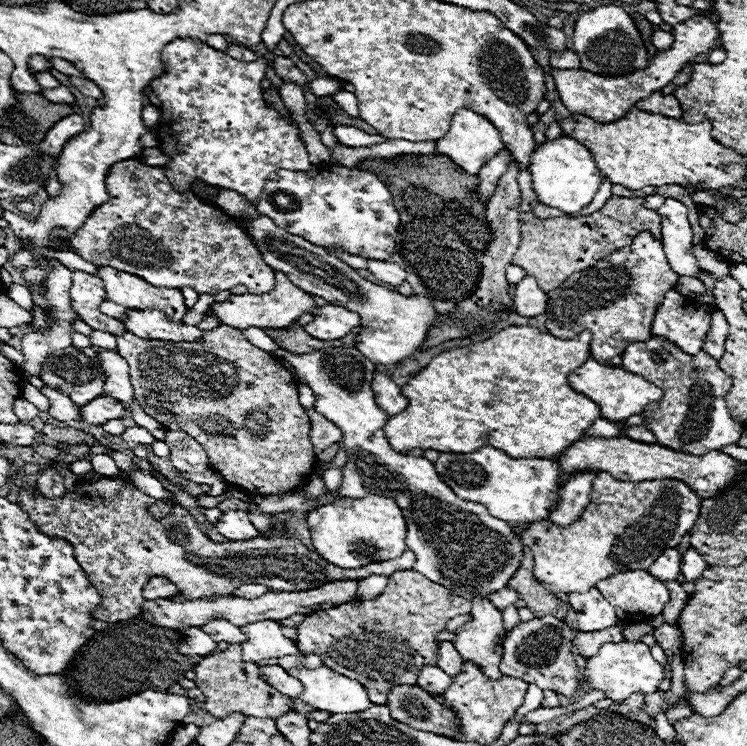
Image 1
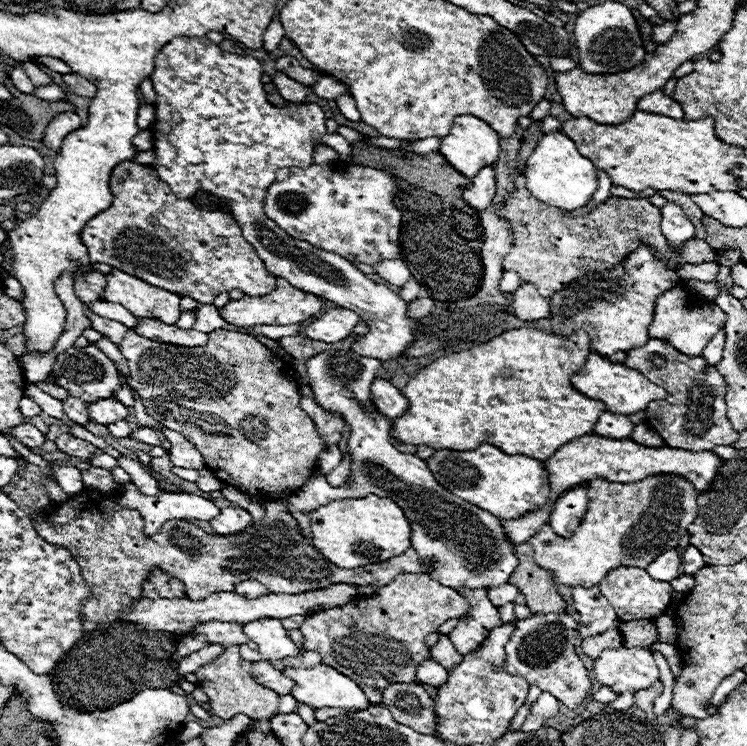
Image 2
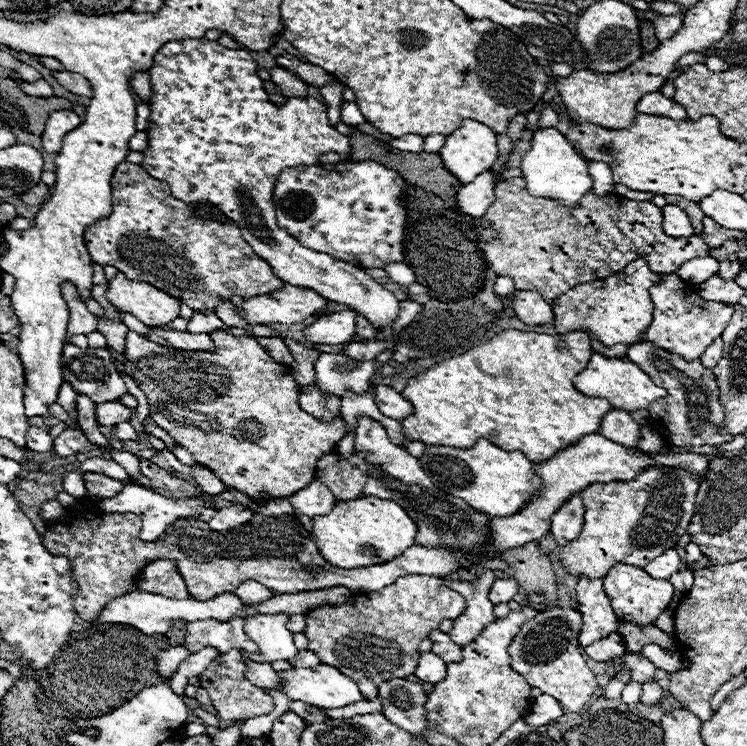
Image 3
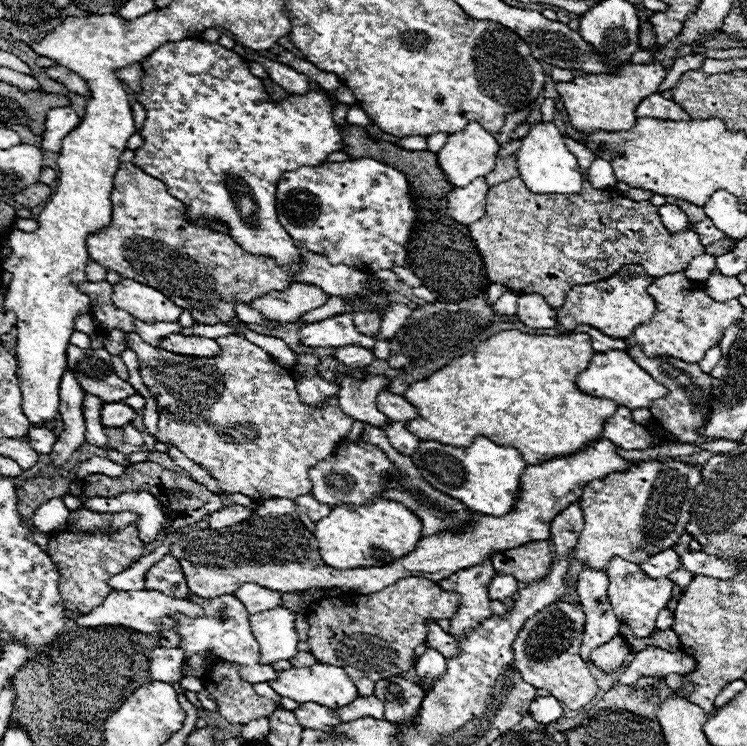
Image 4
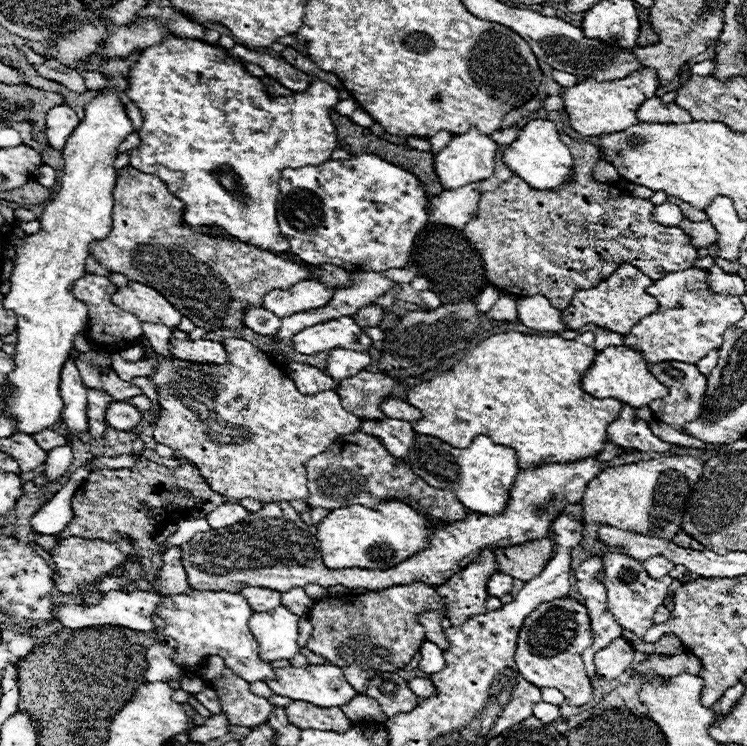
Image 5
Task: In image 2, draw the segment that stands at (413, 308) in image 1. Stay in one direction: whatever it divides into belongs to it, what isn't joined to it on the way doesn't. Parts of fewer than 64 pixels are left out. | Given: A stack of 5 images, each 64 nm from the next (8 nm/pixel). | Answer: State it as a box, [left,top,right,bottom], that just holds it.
[150,38,418,362]

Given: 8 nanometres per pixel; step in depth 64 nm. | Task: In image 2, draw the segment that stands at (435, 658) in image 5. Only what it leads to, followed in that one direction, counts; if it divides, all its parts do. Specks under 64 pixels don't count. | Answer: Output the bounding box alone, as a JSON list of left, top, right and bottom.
[416,660,448,688]

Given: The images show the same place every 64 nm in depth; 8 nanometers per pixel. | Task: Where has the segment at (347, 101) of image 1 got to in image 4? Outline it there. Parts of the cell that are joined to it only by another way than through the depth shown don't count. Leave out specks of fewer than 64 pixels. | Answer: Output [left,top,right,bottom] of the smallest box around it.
[346,104,372,126]

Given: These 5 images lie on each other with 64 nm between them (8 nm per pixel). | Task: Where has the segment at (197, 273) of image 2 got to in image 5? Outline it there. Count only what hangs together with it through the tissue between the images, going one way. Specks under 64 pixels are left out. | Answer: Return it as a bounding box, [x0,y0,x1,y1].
[90,166,308,332]

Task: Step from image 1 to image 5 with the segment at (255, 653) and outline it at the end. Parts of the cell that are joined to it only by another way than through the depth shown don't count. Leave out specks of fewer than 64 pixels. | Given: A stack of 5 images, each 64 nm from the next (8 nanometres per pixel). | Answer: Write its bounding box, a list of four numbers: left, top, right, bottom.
[250,606,298,662]

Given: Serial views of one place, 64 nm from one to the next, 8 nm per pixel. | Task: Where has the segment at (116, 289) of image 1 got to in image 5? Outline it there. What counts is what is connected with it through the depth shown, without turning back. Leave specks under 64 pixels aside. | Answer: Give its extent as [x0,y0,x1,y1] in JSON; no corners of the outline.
[112,282,182,328]

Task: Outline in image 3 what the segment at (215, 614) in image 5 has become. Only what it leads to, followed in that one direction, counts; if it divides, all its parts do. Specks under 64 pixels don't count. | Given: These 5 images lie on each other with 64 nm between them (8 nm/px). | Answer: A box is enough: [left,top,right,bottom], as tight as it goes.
[184,616,282,690]

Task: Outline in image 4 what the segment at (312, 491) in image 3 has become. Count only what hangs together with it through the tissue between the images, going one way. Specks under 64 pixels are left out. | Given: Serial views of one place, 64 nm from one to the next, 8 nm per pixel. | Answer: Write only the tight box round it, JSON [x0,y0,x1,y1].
[294,490,330,522]

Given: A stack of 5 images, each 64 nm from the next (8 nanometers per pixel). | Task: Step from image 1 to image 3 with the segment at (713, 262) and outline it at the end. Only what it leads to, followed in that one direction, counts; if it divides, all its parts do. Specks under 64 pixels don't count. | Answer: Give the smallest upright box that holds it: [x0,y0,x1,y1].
[476,178,710,304]

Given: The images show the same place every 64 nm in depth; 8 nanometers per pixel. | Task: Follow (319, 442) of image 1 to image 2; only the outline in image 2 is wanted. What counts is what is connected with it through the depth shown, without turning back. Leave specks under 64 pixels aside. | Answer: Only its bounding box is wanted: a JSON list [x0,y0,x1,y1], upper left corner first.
[300,398,344,446]

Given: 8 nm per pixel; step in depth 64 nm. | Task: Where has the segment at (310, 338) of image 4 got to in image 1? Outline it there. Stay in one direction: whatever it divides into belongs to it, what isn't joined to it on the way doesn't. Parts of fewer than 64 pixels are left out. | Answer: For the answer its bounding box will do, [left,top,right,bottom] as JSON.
[304,304,360,340]

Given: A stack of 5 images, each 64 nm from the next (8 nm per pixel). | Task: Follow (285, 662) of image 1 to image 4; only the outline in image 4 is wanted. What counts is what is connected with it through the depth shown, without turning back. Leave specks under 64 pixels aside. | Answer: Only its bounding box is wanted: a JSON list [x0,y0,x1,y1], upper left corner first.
[290,652,318,666]

